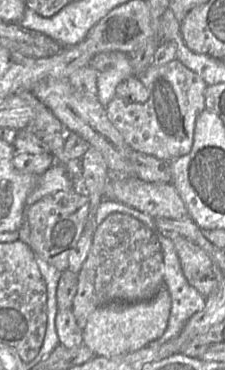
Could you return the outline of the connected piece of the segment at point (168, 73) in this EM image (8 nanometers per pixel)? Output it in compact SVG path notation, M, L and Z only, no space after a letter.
M177 59L162 66L150 65L138 78L149 92L147 101L139 103L113 97L105 106L109 120L134 151L164 162L188 154L193 145L196 118L206 108L204 92L207 84Z

